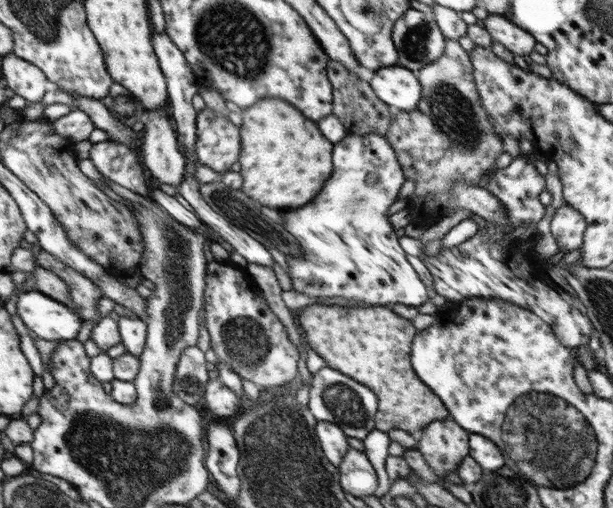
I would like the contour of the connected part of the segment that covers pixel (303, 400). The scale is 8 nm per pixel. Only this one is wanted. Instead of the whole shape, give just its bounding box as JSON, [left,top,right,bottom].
[246,263,312,407]

